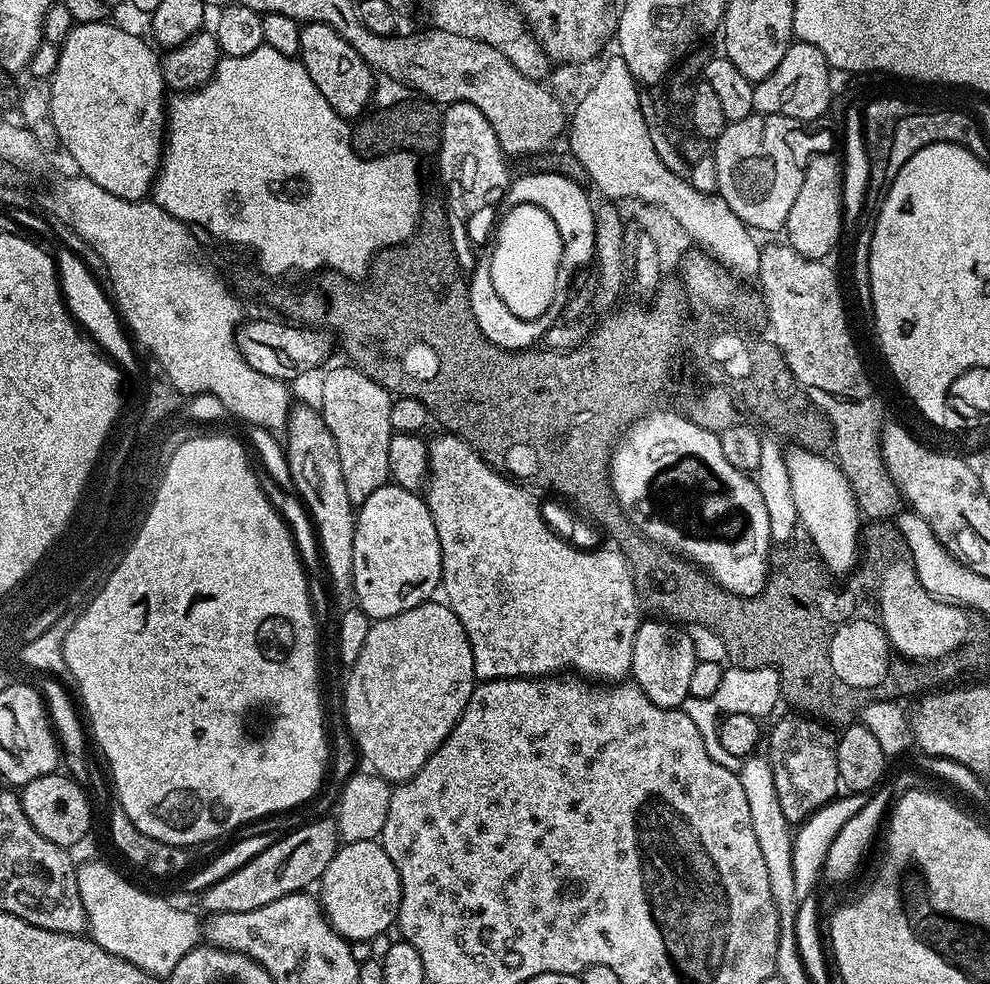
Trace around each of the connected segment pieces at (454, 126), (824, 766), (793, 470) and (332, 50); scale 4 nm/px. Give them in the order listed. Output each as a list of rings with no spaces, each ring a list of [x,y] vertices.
[[[461,100],[457,104],[449,104],[443,109],[442,138],[440,139],[440,180],[444,183],[444,192],[448,195],[446,207],[448,220],[452,226],[468,224],[464,232],[476,244],[489,243],[494,232],[494,220],[483,214],[495,212],[495,204],[505,199],[510,183],[508,176],[509,157],[505,156],[498,142],[498,134],[494,134],[494,126],[486,122],[486,114],[478,110],[478,106],[467,104]]]
[[[791,714],[792,716],[784,716],[776,725],[772,728],[772,733],[767,733],[766,744],[768,740],[768,749],[766,749],[766,755],[768,757],[768,765],[772,768],[772,777],[774,778],[774,790],[778,794],[778,802],[782,806],[782,814],[786,814],[789,825],[800,826],[805,820],[811,818],[822,807],[826,807],[828,803],[836,799],[838,793],[841,791],[842,785],[840,783],[840,775],[838,774],[838,758],[836,757],[836,741],[835,735],[831,736],[829,729],[825,727],[821,721],[813,720],[803,714]]]
[[[797,446],[790,448],[785,451],[784,458],[794,505],[797,506],[799,527],[808,531],[808,536],[816,547],[815,555],[829,573],[851,573],[858,564],[856,548],[858,552],[858,545],[862,540],[862,517],[848,479],[842,474],[835,459]]]
[[[304,24],[300,29],[298,59],[303,64],[306,74],[310,74],[310,78],[314,78],[314,86],[318,86],[318,90],[322,90],[322,98],[326,98],[326,102],[330,102],[330,106],[334,106],[336,113],[345,118],[359,118],[365,115],[367,108],[364,107],[372,100],[374,73],[368,63],[360,57],[358,50],[354,50],[354,46],[350,46],[350,42],[346,42],[346,38],[342,38],[333,28],[325,24]]]

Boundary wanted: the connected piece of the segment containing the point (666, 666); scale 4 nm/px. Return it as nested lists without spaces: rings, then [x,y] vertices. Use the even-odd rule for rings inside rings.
[[[645,621],[636,631],[632,655],[631,679],[659,708],[680,708],[688,699],[690,678],[698,663],[696,648],[688,636],[672,636],[673,625],[668,622]]]

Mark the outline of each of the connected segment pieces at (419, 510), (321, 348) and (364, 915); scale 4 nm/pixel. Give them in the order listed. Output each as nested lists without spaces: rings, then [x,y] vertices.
[[[389,482],[383,484],[378,490],[374,490],[374,494],[370,494],[370,498],[366,498],[366,502],[358,505],[356,512],[356,529],[354,530],[354,546],[352,547],[352,587],[351,595],[356,595],[355,603],[365,614],[368,615],[369,621],[381,620],[382,618],[390,618],[394,614],[402,614],[406,610],[414,610],[414,606],[431,601],[432,596],[437,595],[438,589],[441,587],[440,571],[442,570],[442,554],[440,553],[440,543],[438,542],[438,530],[434,526],[434,518],[430,514],[428,505],[423,495],[417,494],[413,489],[403,488],[401,484]]]
[[[280,318],[272,319],[276,320],[249,319],[236,329],[236,345],[250,367],[275,380],[292,382],[295,376],[312,372],[319,364],[327,362],[328,355],[332,352],[332,344],[334,348],[331,332],[311,326],[297,326]]]
[[[367,840],[340,846],[318,881],[318,899],[333,930],[349,942],[370,942],[396,924],[402,890],[398,870],[383,844]]]

